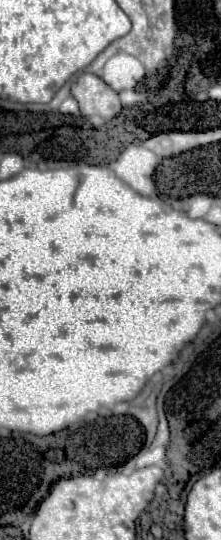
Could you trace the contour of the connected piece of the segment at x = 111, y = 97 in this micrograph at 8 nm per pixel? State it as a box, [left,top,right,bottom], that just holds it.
[71,72,121,120]

